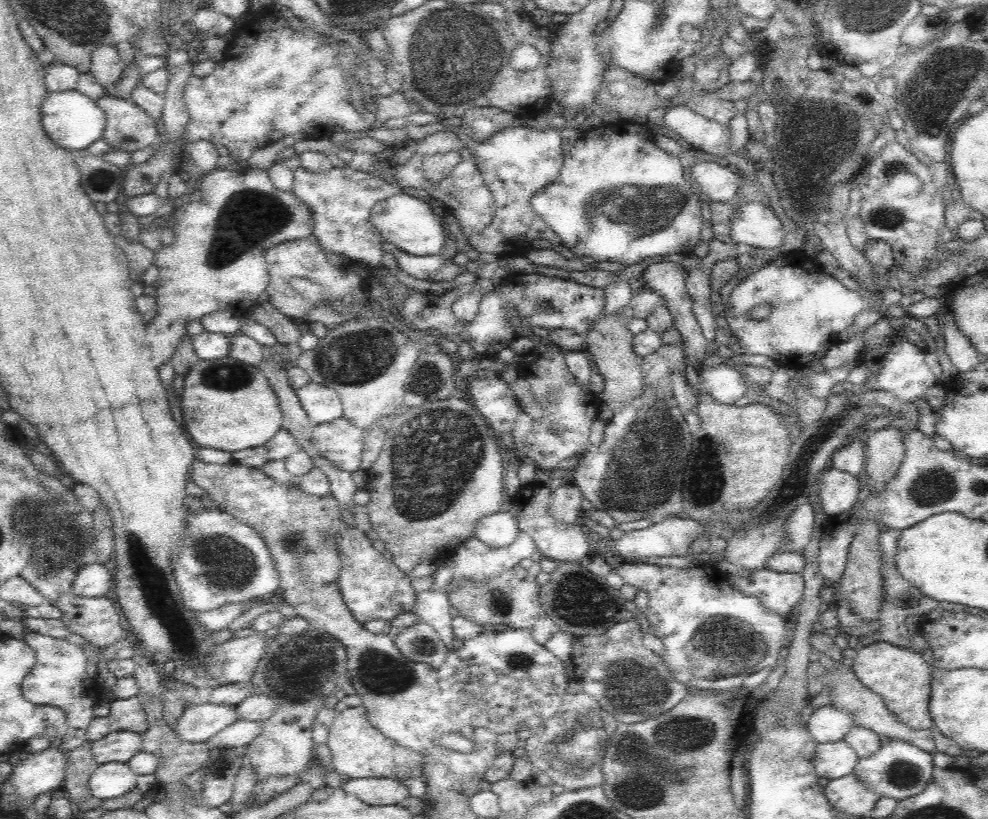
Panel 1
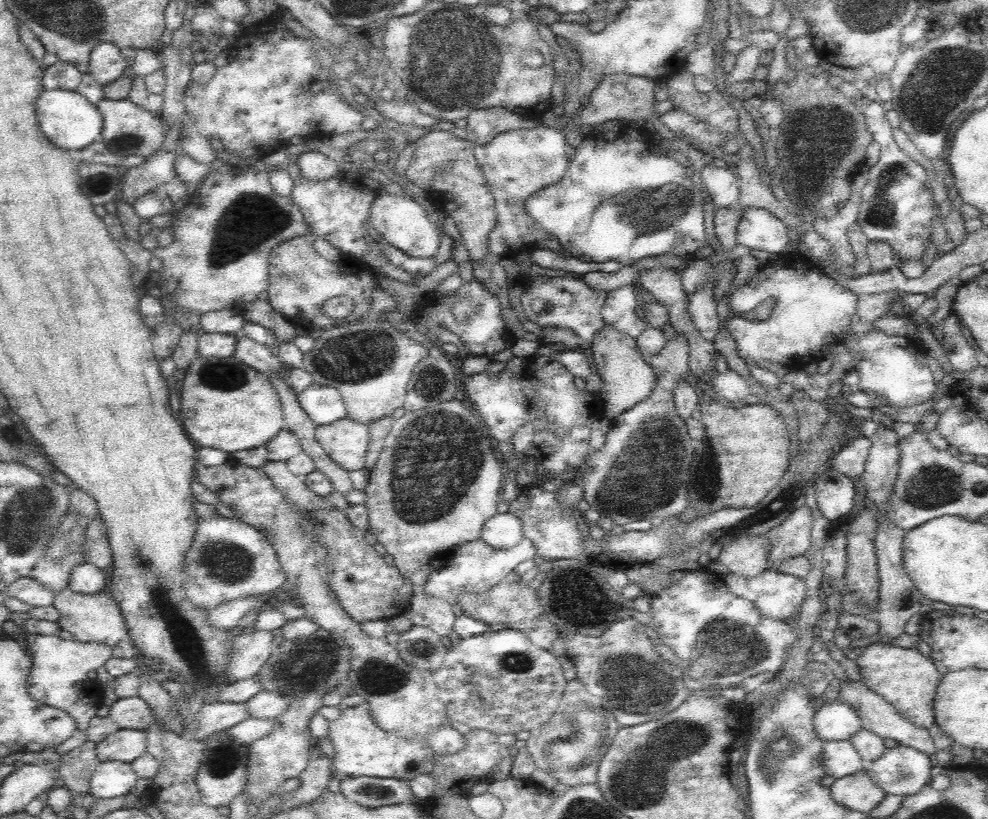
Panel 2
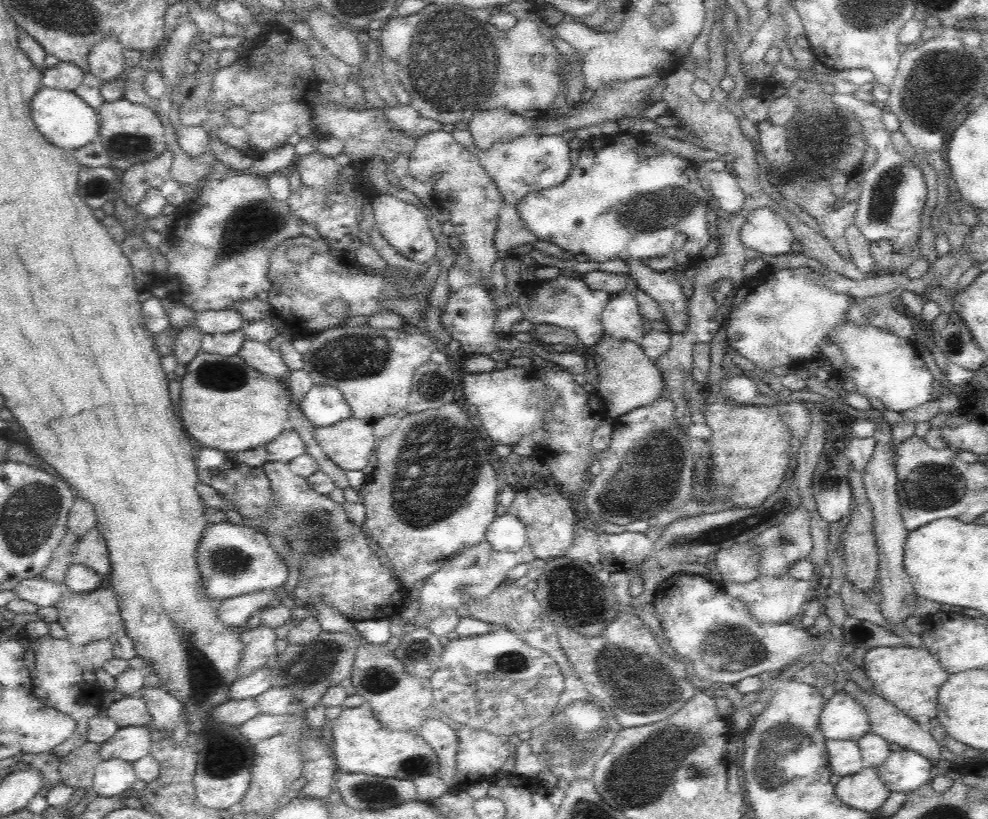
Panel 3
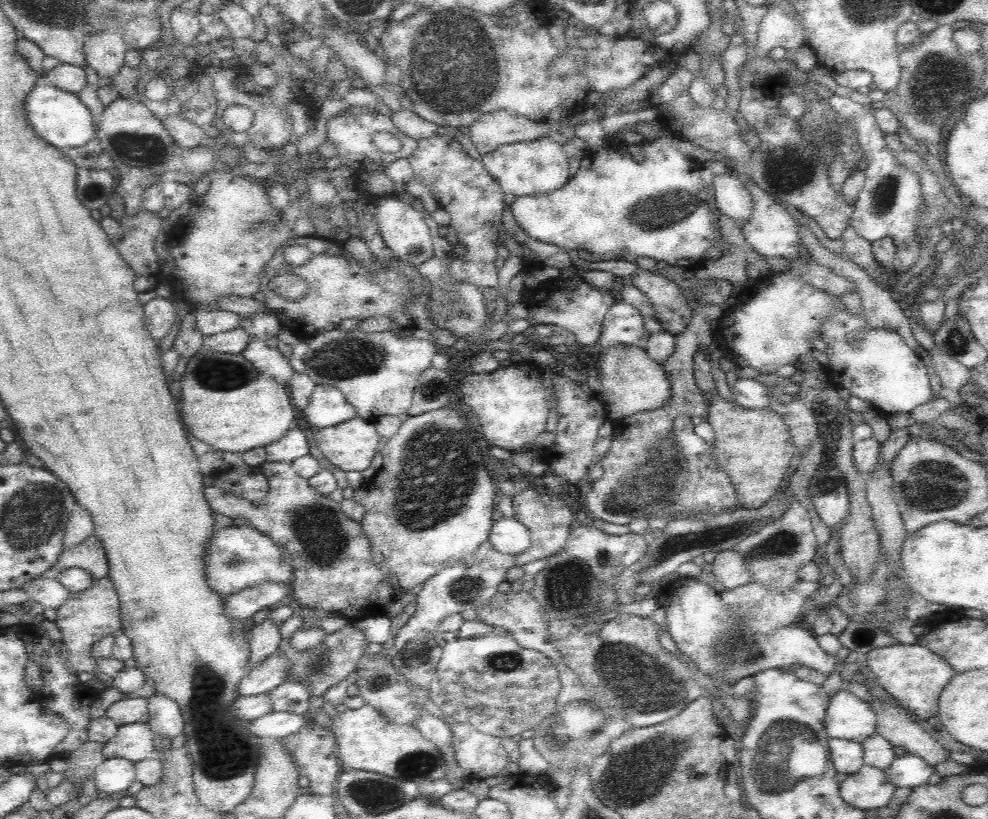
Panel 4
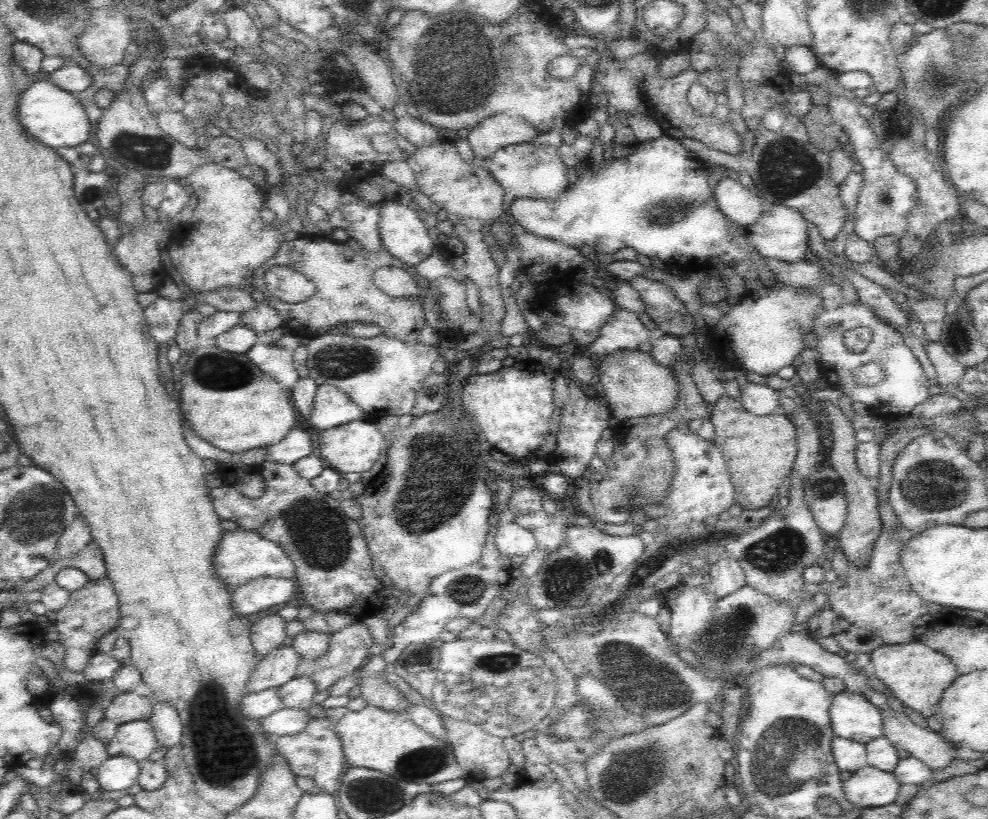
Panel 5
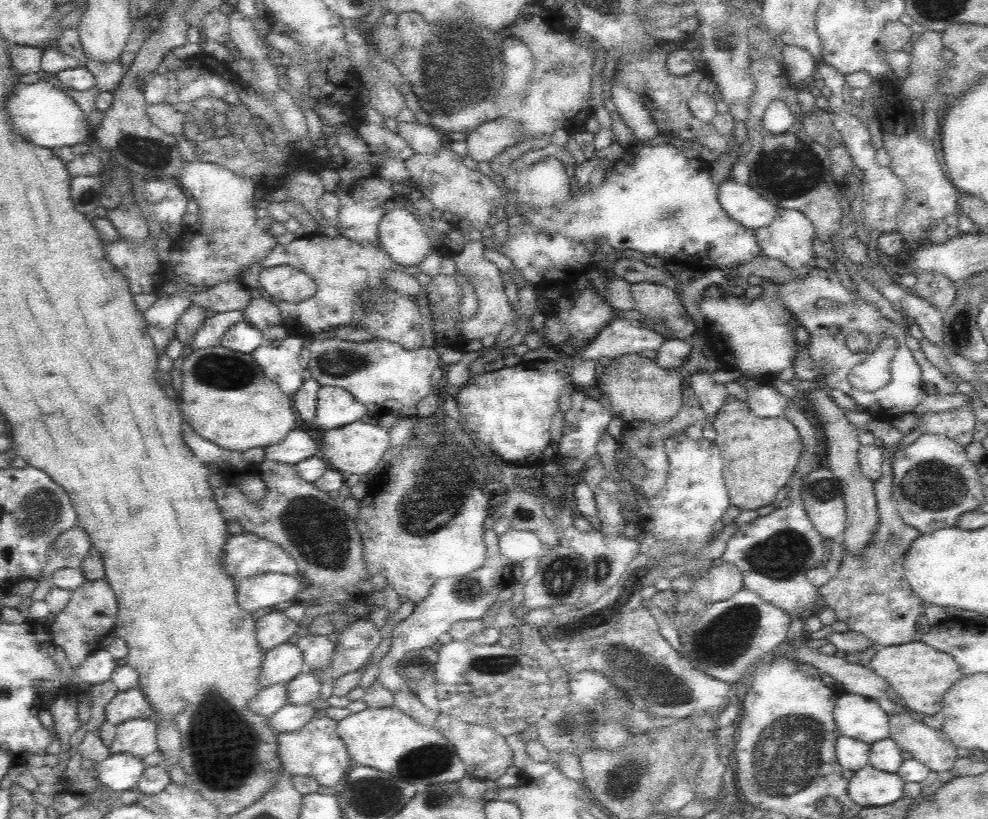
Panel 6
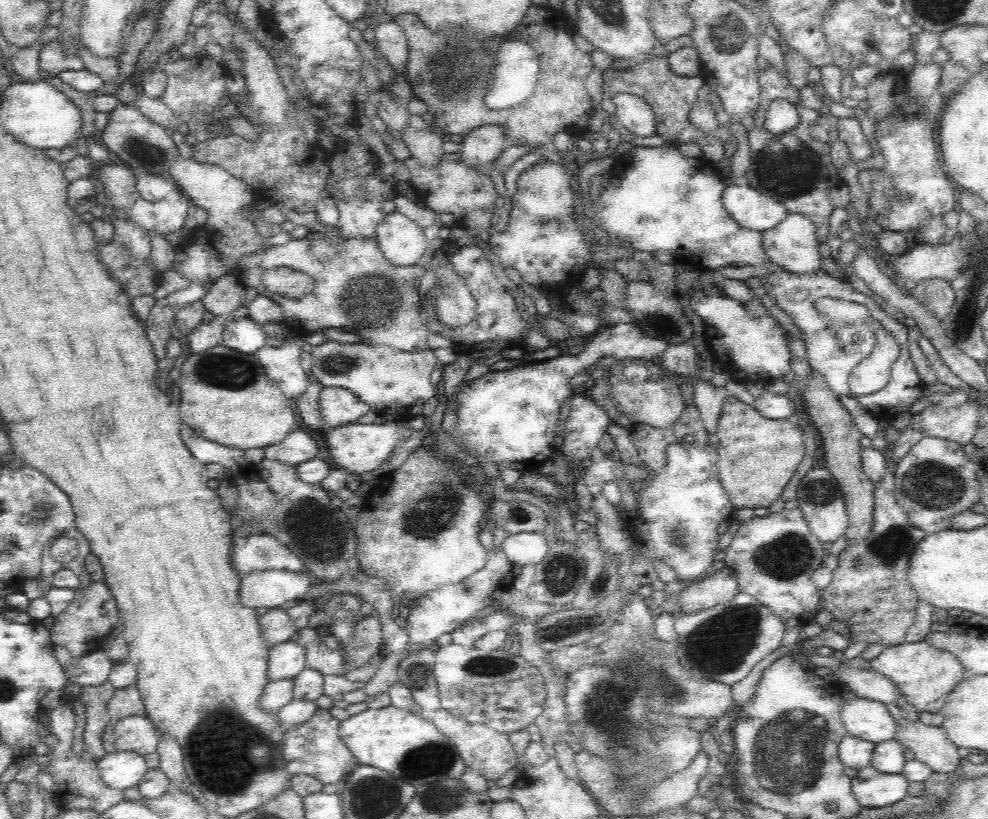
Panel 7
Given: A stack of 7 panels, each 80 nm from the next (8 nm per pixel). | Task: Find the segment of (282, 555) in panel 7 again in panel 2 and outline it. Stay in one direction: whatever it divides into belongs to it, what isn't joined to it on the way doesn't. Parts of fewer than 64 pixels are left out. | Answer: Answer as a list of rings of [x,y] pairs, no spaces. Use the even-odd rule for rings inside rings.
[[[218,514],[210,518],[198,516],[197,532],[186,554],[185,579],[187,596],[193,606],[212,610],[224,602],[254,596],[275,596],[286,584],[276,550],[266,535],[240,519]]]

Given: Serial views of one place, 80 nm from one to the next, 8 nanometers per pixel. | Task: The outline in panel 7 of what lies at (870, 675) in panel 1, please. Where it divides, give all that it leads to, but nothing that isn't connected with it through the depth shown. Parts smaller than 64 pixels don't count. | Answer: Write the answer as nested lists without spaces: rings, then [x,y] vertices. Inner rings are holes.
[[[921,640],[920,642],[904,642],[884,647],[878,656],[869,661],[869,666],[875,672],[888,678],[897,687],[900,696],[909,704],[914,705],[918,712],[940,712],[948,694],[958,685],[958,682],[964,680],[964,667],[960,665],[958,658],[952,653],[946,652],[946,650],[936,648],[935,644],[930,644],[925,640]]]

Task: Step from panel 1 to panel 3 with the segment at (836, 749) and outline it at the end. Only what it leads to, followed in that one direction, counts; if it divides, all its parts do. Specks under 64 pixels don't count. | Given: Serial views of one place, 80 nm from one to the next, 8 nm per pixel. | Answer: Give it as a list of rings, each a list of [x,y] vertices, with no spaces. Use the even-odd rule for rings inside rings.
[[[828,740],[825,742],[827,765],[832,774],[842,777],[856,774],[864,768],[858,743],[852,740]]]

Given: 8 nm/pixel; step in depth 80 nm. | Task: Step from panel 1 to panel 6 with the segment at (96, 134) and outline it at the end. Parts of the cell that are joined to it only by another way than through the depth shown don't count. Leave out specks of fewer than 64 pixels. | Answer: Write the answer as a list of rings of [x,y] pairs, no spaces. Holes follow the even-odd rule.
[[[50,82],[21,84],[16,86],[8,100],[8,117],[18,134],[36,146],[44,148],[62,148],[74,146],[79,142],[92,141],[93,126],[86,121],[87,116],[68,94],[55,88]]]

